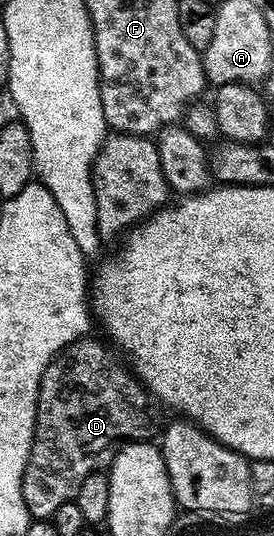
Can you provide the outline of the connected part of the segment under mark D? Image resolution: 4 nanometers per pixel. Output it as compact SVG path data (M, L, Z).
M94 337L78 339L59 351L44 369L44 377L38 390L34 440L22 478L22 492L31 520L49 520L56 509L60 509L60 505L75 502L84 479L94 471L109 468L122 444L150 441L159 434L159 408L152 402L141 382L125 366L122 368L114 360L115 352L103 343L97 343Z

